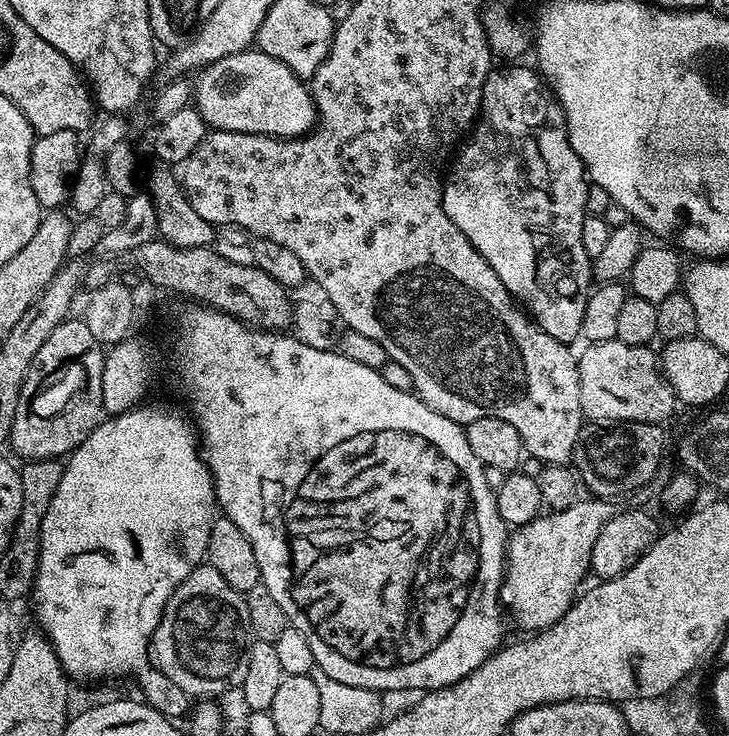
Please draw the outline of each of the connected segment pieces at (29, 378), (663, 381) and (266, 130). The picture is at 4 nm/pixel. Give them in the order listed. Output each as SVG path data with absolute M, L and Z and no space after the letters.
M83 318L64 320L58 326L54 326L54 334L50 334L50 338L42 342L38 354L34 354L34 362L30 362L30 370L26 370L26 378L22 382L22 390L18 398L18 410L14 414L12 423L10 448L21 456L19 458L21 461L67 458L78 446L82 446L82 442L86 442L86 438L90 438L90 434L94 434L94 430L98 430L98 426L106 418L102 398L102 370L105 357L103 351L94 353L89 360L86 360L87 383L64 412L54 417L36 417L32 415L31 408L32 399L48 375L53 374L69 361L79 361L84 358L80 356L97 348L98 343L94 335L90 334L90 329Z
M615 339L588 344L585 349L578 356L578 386L582 410L589 421L629 420L663 425L671 418L678 401L651 347L626 346L626 342Z
M249 50L230 54L230 58L218 58L218 62L206 64L199 69L194 80L194 107L200 111L209 129L218 132L245 132L259 136L295 138L307 136L316 122L316 107L312 101L309 85L295 76L282 62L270 58L270 54Z

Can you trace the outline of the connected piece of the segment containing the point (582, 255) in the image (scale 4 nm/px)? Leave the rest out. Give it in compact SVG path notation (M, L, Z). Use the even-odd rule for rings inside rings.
M496 66L489 72L486 82L482 86L480 114L474 121L470 135L463 141L459 151L455 153L450 167L443 177L442 206L446 210L446 218L450 218L450 222L454 222L454 226L458 226L458 230L462 230L462 234L466 234L466 238L470 238L470 246L474 246L474 250L478 250L478 254L482 254L482 258L486 258L486 262L490 262L490 270L494 270L494 274L498 274L498 282L502 282L502 286L506 286L512 299L523 305L529 317L535 320L539 328L546 330L546 334L550 334L550 338L571 345L572 339L577 339L580 336L582 314L586 314L588 294L594 284L592 261L588 259L586 246L582 246L582 222L586 215L586 194L590 184L586 179L584 164L578 158L578 154L574 154L574 146L570 146L568 141L568 126L564 123L564 111L560 109L556 97L546 87L543 76L531 67L529 67L530 69L516 67L520 66Z

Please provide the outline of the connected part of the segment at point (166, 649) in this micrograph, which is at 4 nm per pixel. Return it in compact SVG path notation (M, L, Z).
M207 562L200 563L193 572L174 590L168 599L162 618L152 635L150 656L155 667L174 686L178 686L189 698L220 698L223 692L239 689L240 683L246 678L246 662L248 661L248 645L253 639L250 629L250 614L247 613L245 597L214 570Z

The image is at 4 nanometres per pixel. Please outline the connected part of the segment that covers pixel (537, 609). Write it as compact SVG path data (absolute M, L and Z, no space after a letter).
M608 498L587 499L577 499L561 512L541 514L508 537L500 598L510 620L512 615L513 622L525 628L525 633L535 634L558 622L578 595L576 584L583 582L584 575L589 575L598 530L616 516L618 508Z

